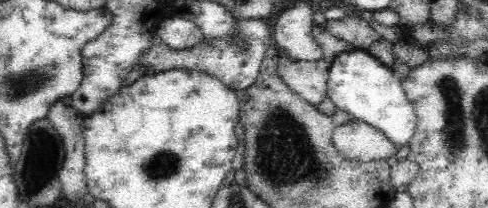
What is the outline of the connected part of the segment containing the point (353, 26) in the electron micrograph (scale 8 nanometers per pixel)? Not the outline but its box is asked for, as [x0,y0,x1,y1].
[325,16,381,50]

